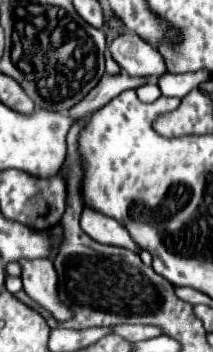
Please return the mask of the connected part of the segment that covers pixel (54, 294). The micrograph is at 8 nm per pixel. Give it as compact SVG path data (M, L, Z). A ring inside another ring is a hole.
M20 261L26 295L52 313L56 321L72 319L72 311L58 299L58 275L50 261Z

